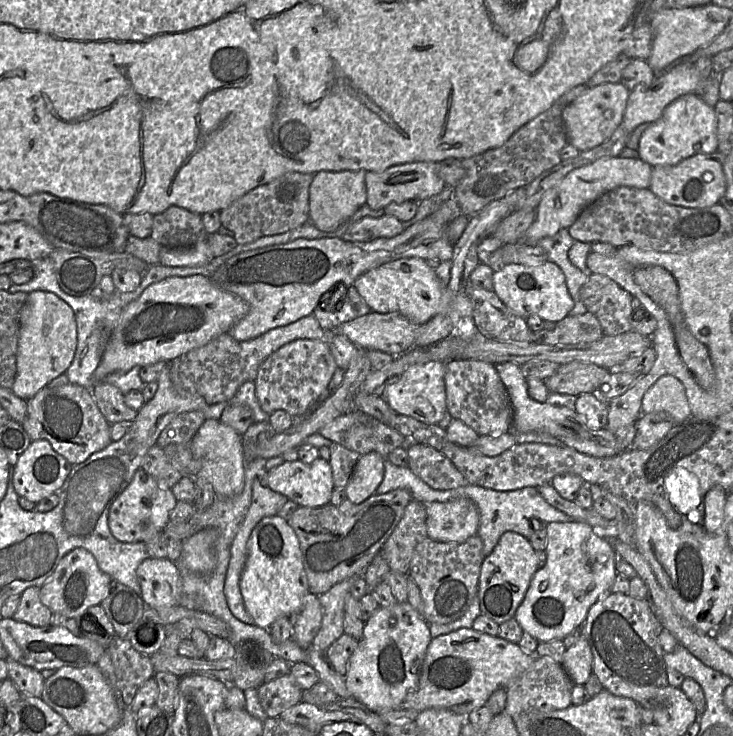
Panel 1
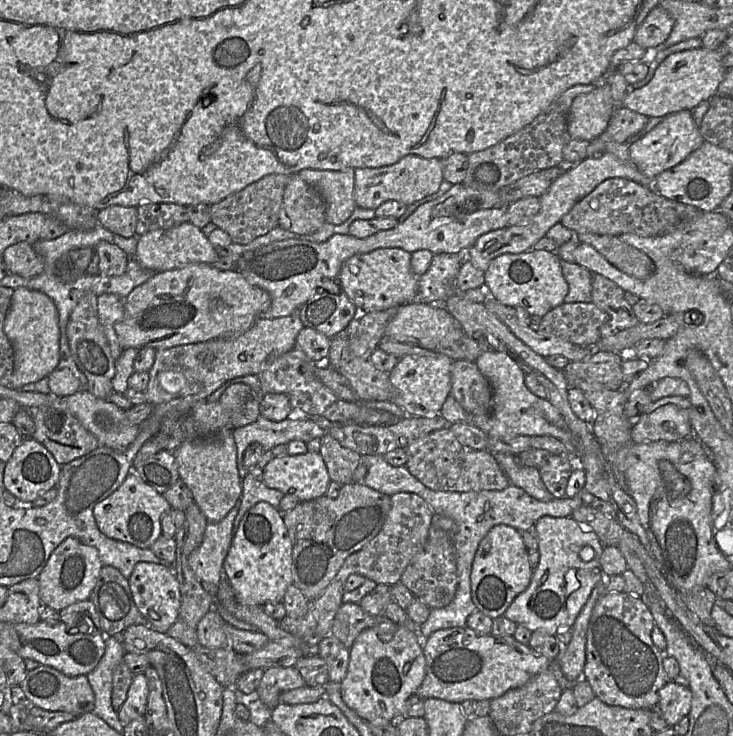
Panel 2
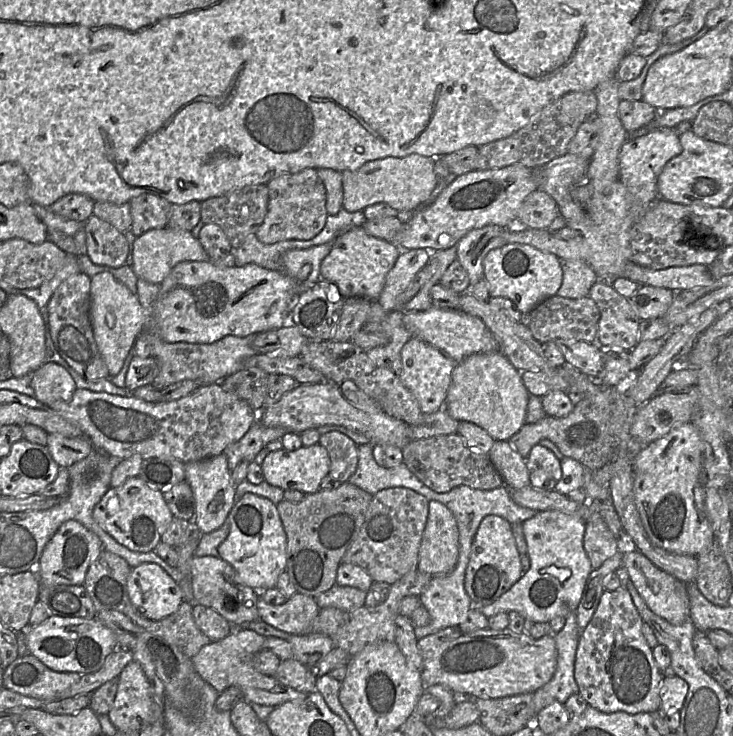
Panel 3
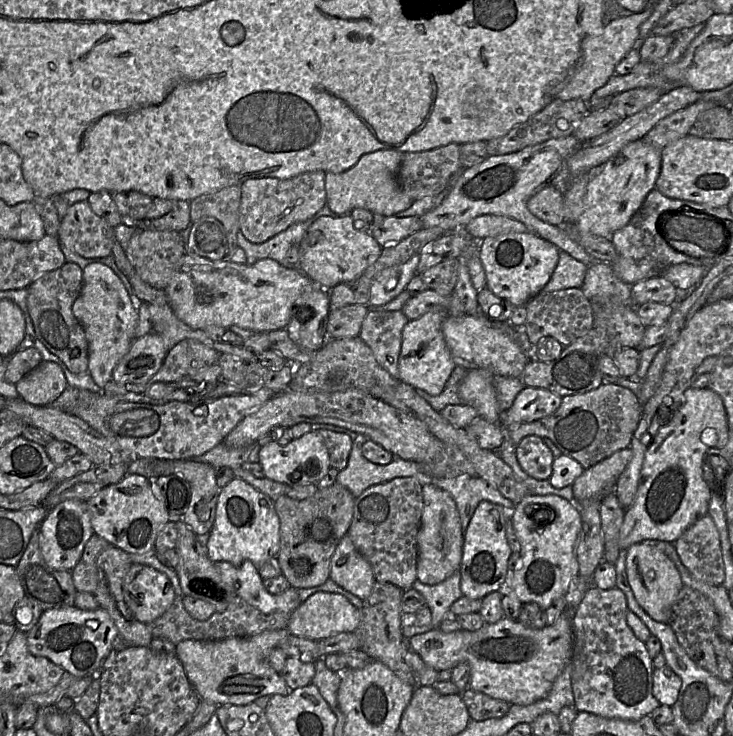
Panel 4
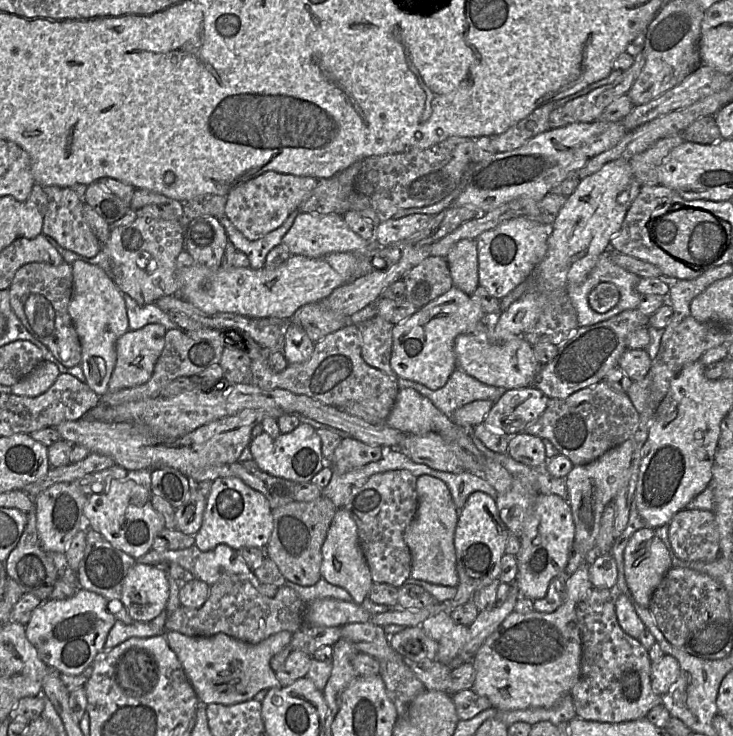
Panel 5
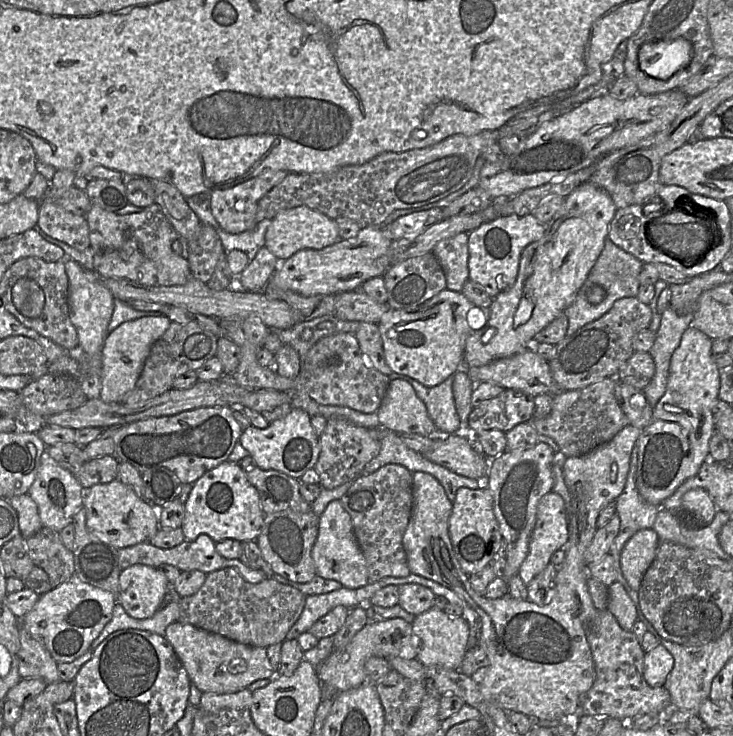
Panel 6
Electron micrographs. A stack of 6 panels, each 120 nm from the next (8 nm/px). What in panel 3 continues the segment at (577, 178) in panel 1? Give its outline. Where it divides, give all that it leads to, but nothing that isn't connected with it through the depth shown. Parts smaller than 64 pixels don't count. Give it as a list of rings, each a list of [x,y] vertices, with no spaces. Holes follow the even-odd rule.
[[[488,225],[470,231],[457,243],[457,257],[469,276],[470,287],[484,277],[483,261],[488,252],[508,244],[503,238],[504,230],[498,225]]]

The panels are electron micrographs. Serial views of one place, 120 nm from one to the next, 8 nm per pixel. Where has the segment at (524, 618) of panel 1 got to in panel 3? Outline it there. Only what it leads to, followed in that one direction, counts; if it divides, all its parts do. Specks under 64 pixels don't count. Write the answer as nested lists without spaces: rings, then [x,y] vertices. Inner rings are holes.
[[[544,510],[522,523],[530,559],[529,569],[494,603],[478,608],[487,618],[500,612],[517,611],[533,622],[566,617],[581,601],[587,578],[593,570],[584,550],[585,521],[558,510]]]

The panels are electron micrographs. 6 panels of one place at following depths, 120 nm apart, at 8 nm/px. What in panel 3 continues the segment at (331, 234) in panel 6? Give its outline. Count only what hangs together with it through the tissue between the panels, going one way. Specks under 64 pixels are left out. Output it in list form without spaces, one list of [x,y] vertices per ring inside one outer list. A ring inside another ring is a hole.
[[[362,226],[351,228],[332,242],[330,253],[321,263],[320,280],[336,285],[343,298],[364,297],[376,301],[400,252],[392,243],[369,235]]]

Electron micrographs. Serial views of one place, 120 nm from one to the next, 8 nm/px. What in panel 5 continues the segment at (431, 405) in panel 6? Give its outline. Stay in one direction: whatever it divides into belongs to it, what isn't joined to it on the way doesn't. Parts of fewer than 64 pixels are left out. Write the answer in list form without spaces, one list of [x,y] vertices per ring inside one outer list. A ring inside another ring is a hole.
[[[458,367],[450,375],[447,383],[438,390],[404,378],[396,378],[400,388],[413,388],[428,398],[447,417],[453,412],[476,400],[496,402],[506,391],[504,388],[487,385],[466,374]]]

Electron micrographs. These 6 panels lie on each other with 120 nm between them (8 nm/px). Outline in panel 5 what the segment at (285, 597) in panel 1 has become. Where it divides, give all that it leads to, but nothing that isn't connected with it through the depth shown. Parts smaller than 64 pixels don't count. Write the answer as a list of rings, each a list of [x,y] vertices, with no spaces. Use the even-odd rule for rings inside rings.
[[[235,477],[217,478],[211,483],[211,489],[206,496],[207,504],[203,515],[201,528],[195,534],[195,546],[201,551],[213,550],[219,544],[225,544],[234,550],[243,547],[257,547],[265,549],[272,531],[272,510],[265,496],[246,485],[242,480]]]

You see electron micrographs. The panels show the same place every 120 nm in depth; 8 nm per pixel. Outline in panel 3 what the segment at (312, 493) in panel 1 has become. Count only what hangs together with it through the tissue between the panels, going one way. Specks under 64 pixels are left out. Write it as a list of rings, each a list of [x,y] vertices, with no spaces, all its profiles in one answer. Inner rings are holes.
[[[320,443],[292,451],[282,448],[270,451],[261,467],[267,483],[308,495],[320,490],[321,481],[329,474],[330,457]]]

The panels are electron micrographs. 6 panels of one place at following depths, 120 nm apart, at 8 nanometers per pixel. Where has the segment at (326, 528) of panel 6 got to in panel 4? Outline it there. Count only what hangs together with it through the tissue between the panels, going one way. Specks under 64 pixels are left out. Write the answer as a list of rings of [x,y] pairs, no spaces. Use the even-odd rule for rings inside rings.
[[[344,535],[331,558],[329,578],[366,602],[376,582],[370,563],[357,551],[349,535]]]

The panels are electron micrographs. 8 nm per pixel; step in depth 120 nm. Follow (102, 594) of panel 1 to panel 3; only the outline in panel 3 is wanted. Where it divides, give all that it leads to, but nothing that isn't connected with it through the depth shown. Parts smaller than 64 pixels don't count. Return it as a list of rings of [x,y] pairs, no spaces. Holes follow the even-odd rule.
[[[75,520],[64,522],[41,554],[37,576],[40,582],[54,585],[82,585],[90,564],[103,549],[99,538]]]

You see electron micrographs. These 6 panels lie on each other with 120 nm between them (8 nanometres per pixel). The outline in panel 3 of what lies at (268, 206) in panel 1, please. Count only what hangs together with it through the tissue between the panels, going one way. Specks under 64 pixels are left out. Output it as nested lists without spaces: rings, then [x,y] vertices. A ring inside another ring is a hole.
[[[266,184],[248,185],[222,196],[201,202],[201,223],[216,224],[226,234],[233,248],[239,247],[248,235],[255,235],[263,223],[268,210],[268,188]]]

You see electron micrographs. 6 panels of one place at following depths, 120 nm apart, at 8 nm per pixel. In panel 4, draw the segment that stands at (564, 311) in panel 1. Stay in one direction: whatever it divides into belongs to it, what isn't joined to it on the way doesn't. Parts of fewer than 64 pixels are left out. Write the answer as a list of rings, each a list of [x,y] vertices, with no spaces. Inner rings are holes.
[[[531,231],[486,237],[476,242],[487,288],[516,308],[525,306],[541,293],[555,270],[560,254],[556,246]]]

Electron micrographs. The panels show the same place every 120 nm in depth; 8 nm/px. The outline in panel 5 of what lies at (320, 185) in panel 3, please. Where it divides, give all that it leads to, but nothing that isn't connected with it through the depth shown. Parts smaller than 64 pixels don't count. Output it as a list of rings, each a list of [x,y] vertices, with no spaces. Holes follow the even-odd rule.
[[[267,171],[234,187],[226,195],[225,216],[247,239],[258,240],[280,227],[307,200],[318,179]]]

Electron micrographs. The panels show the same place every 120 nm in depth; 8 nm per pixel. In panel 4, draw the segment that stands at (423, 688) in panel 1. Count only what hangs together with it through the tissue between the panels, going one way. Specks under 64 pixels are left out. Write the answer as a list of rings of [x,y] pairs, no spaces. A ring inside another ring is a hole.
[[[566,608],[553,625],[542,629],[528,628],[519,620],[503,617],[494,624],[484,624],[476,631],[461,629],[446,633],[436,628],[412,636],[408,644],[438,672],[467,663],[472,690],[510,705],[529,705],[544,698],[558,675],[572,663],[574,634]]]

